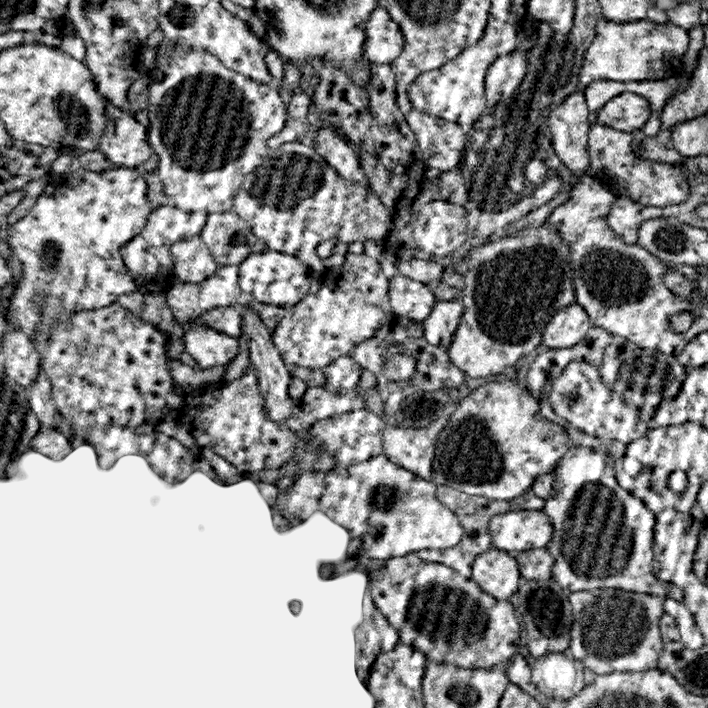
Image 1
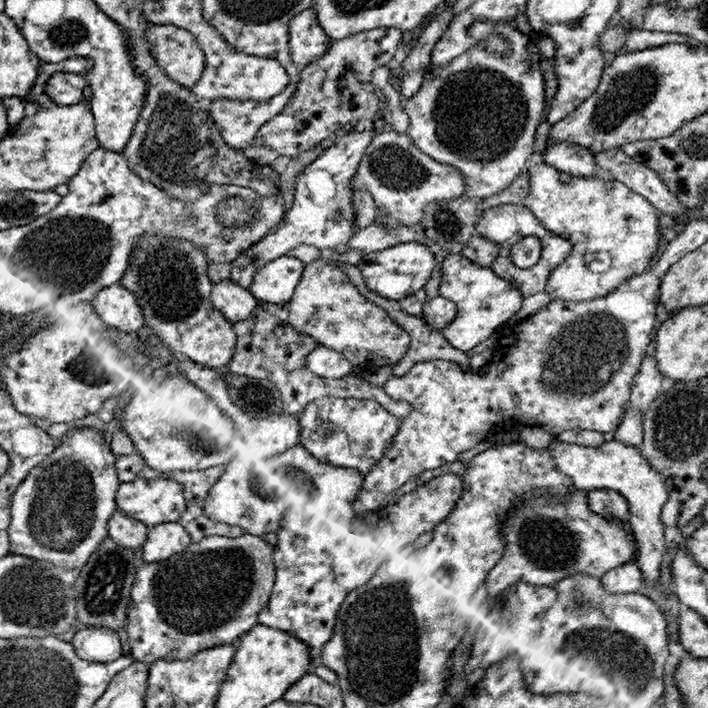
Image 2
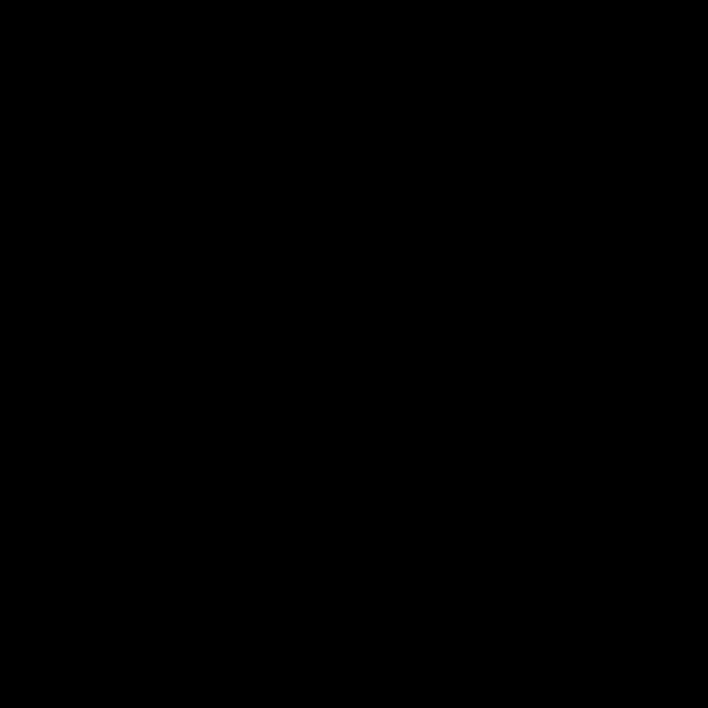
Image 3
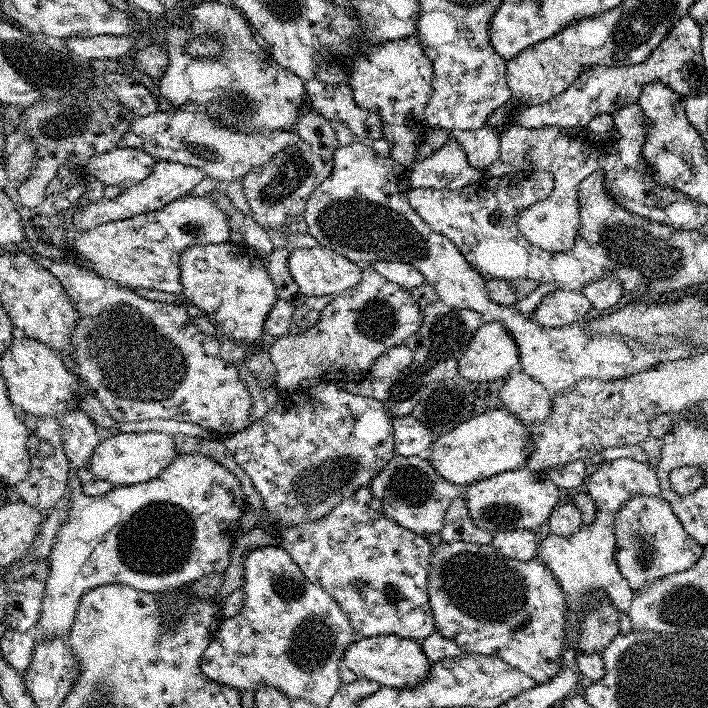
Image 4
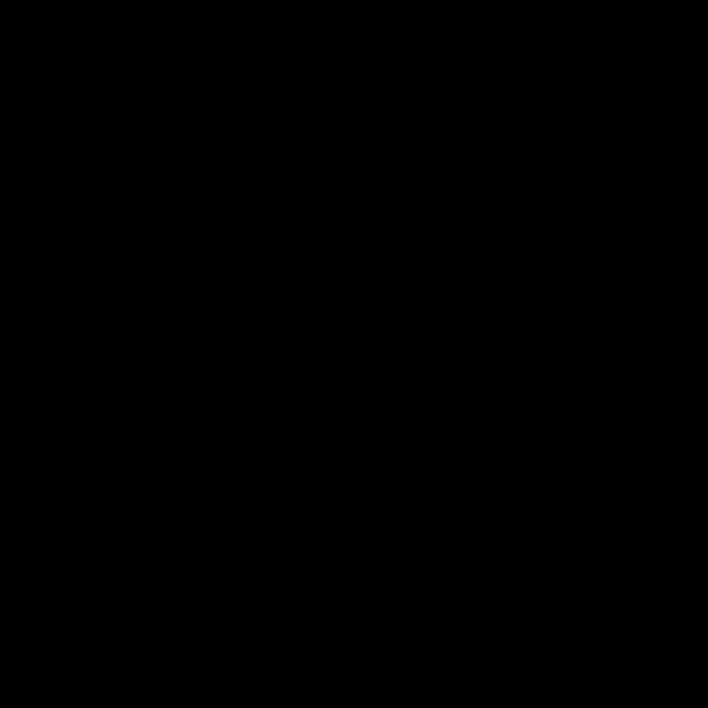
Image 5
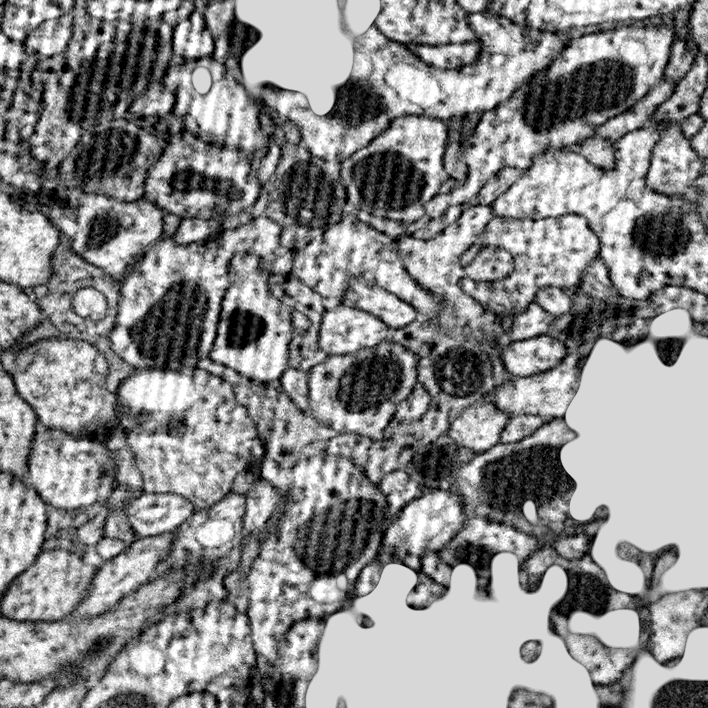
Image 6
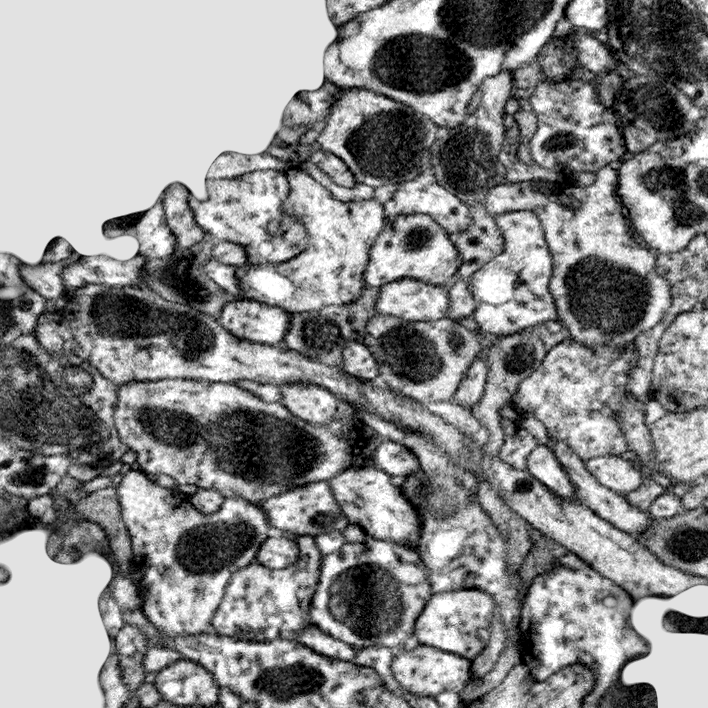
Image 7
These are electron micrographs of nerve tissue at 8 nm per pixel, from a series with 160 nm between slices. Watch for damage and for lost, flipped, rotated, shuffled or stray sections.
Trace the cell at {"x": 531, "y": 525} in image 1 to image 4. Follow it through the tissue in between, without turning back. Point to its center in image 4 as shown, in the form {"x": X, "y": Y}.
{"x": 520, "y": 500}

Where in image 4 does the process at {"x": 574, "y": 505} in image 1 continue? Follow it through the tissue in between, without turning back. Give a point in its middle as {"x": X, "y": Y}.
{"x": 651, "y": 543}

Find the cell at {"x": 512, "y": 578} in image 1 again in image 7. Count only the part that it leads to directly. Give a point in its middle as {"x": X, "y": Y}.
{"x": 276, "y": 553}

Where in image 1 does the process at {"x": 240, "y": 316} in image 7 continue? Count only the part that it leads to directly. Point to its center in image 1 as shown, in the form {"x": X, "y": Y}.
{"x": 570, "y": 326}

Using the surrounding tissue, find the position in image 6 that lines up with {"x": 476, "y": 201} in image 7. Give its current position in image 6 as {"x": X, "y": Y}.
{"x": 295, "y": 240}

